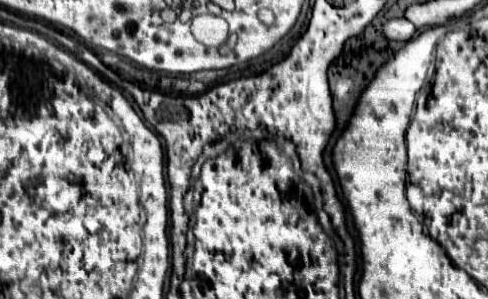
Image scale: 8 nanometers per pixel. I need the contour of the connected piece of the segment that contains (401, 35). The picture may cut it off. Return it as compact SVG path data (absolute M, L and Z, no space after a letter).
M390 19L382 25L382 35L390 41L408 41L416 35L416 27L408 19Z

